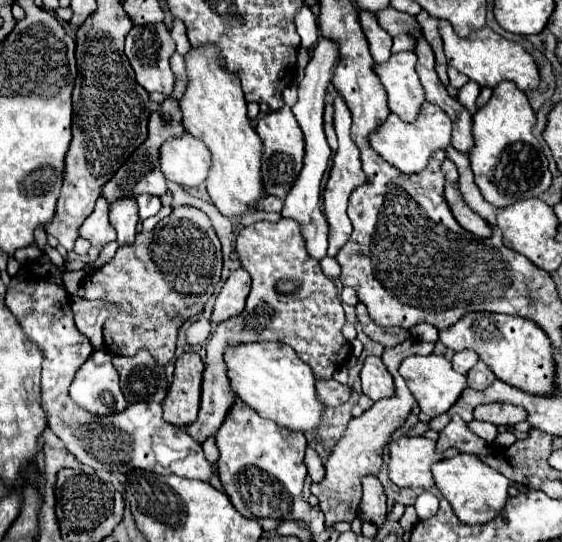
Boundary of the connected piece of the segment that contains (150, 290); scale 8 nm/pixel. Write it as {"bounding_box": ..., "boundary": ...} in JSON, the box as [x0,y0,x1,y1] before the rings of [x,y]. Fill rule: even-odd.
{"bounding_box":[86,207,220,365],"boundary":[[[174,207],[174,211],[166,219],[162,219],[152,231],[140,231],[134,245],[120,247],[110,263],[106,263],[102,269],[92,271],[92,275],[86,277],[86,299],[106,299],[120,309],[120,315],[110,317],[104,325],[104,347],[112,355],[134,355],[140,349],[148,349],[158,363],[166,365],[174,357],[178,329],[188,317],[202,313],[204,303],[214,293],[214,287],[220,281],[220,271],[220,241],[212,229],[208,215],[196,207]]]}

